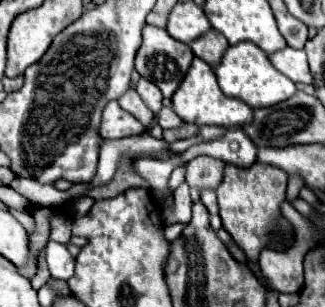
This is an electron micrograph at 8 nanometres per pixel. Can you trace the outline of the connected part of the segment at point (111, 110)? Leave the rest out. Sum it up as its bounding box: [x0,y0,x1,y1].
[99,100,145,140]

